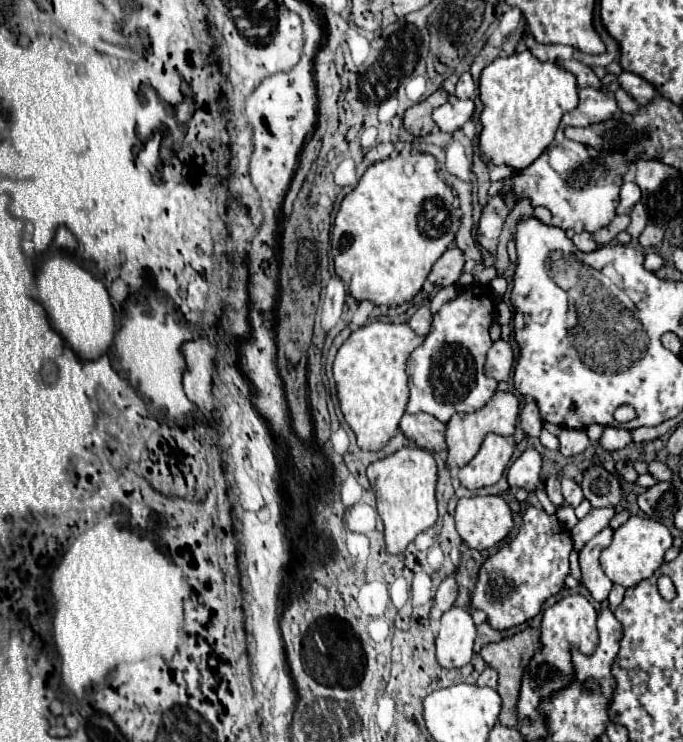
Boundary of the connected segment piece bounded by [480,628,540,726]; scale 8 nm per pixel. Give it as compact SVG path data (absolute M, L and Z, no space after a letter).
M526 628L526 630L522 630L522 634L514 634L496 644L486 644L480 652L484 662L498 672L498 694L502 698L502 710L498 714L498 722L502 726L516 726L516 702L518 702L518 694L520 694L520 678L522 678L524 666L530 662L532 654L536 654L536 648L540 648L538 628Z

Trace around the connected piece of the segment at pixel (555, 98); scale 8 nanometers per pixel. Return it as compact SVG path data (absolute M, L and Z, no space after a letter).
M528 50L522 54L512 54L508 58L496 58L482 70L480 76L480 100L484 110L480 114L480 158L492 164L506 164L514 170L528 168L554 140L560 118L574 110L578 104L578 86L576 78L552 62L540 62Z

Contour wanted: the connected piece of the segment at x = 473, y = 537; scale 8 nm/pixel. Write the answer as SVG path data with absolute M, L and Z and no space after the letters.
M502 496L460 498L456 506L456 530L474 550L498 544L512 530L512 512Z

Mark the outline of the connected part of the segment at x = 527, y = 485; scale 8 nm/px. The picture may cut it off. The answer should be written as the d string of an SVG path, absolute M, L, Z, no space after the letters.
M528 448L508 468L508 476L506 476L508 484L510 488L524 488L528 492L536 492L543 509L548 514L556 514L557 507L550 502L545 490L542 490L540 468L542 468L542 456L534 448Z

